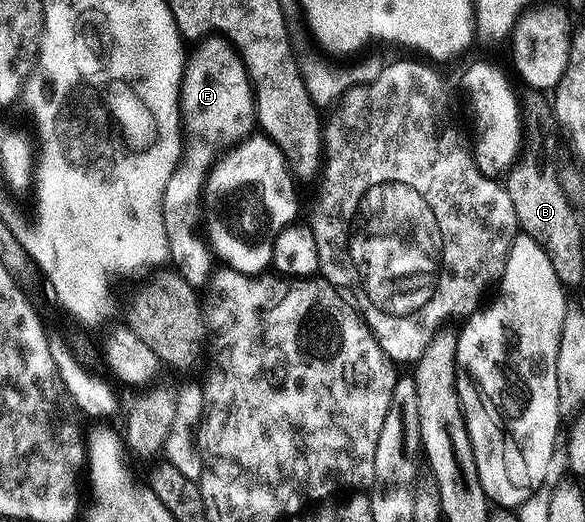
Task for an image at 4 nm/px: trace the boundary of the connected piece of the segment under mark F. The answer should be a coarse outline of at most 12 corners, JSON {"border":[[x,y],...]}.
{"border":[[220,36],[181,81],[184,154],[163,194],[172,269],[215,273],[201,193],[255,130],[253,86]]}

